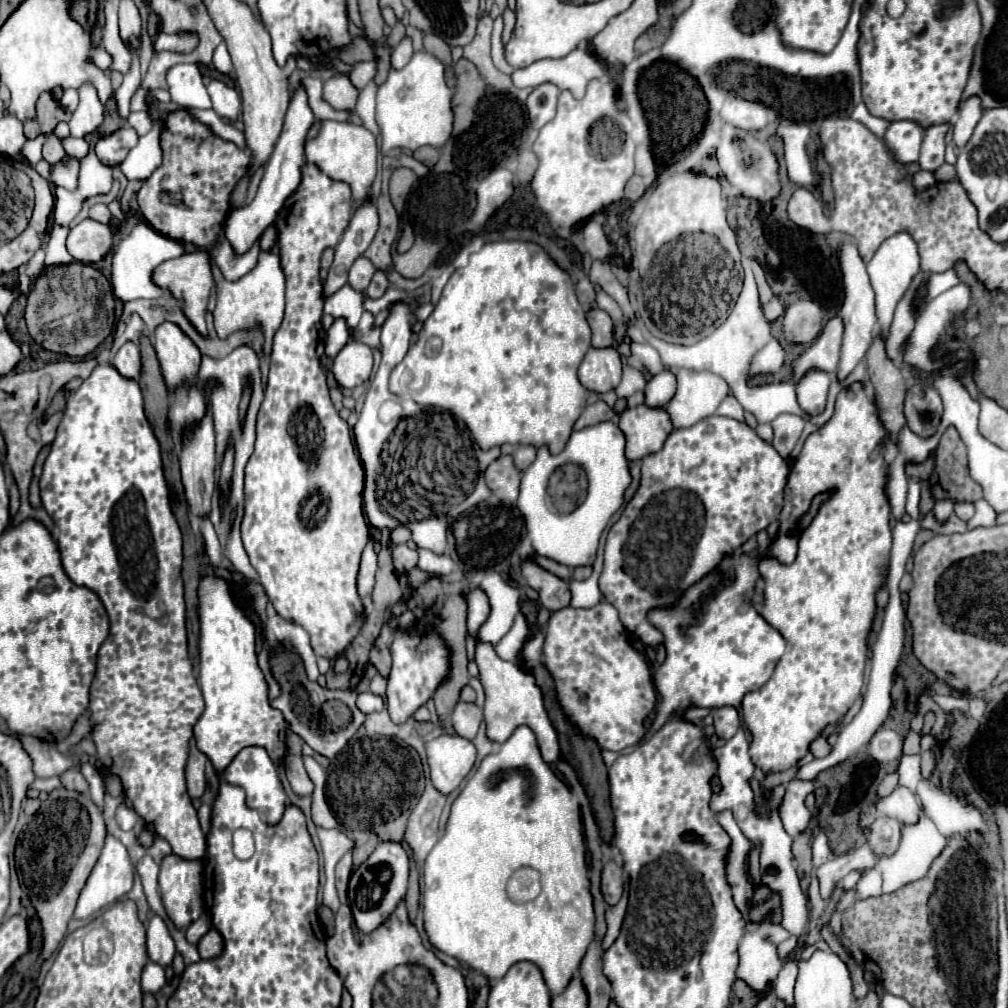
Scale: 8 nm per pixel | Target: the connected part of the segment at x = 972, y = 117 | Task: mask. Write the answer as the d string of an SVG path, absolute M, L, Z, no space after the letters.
M973 95L973 99L965 99L959 105L957 121L953 125L953 143L957 147L963 147L969 141L969 137L971 137L977 121L981 119L981 115L983 115L981 99L977 99L977 95Z

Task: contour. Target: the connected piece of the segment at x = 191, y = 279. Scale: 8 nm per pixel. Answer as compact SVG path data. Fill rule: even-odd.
M203 251L185 253L177 259L161 263L161 267L157 267L157 271L153 271L153 283L157 283L157 287L165 287L167 291L171 291L171 295L181 303L181 309L183 309L185 317L189 319L189 323L197 329L199 335L207 337L205 311L207 311L211 285L213 285L213 275L211 275L211 265L209 265L207 253L203 253Z

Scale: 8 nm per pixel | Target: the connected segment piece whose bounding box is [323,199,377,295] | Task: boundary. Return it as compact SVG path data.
M365 199L361 207L353 213L349 227L345 229L339 245L335 247L335 261L323 285L323 295L331 295L347 283L347 273L353 261L365 253L373 235L377 233L377 207L371 199Z

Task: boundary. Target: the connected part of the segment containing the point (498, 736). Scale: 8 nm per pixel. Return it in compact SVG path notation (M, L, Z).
M477 643L477 655L475 661L479 665L479 679L483 683L485 689L485 723L487 723L487 737L495 743L505 743L505 739L509 739L509 735L513 735L513 731L521 725L531 727L531 731L537 737L539 743L539 751L541 757L547 763L557 761L559 757L559 741L557 741L557 733L545 713L543 707L543 697L539 687L535 685L535 679L529 671L523 671L517 663L509 663L497 657L495 649L487 643Z

